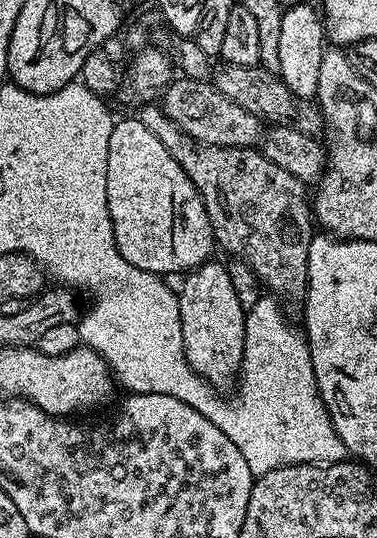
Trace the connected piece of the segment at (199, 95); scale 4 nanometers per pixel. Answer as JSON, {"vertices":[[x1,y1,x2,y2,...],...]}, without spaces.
{"vertices":[[179,76,161,95,166,121,175,122,195,142,205,146,242,146,251,148,260,141,261,120,255,114,245,112,241,104,233,104,210,81,198,82,186,76]]}

